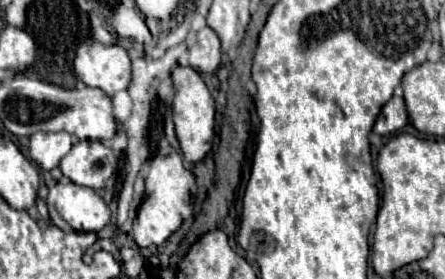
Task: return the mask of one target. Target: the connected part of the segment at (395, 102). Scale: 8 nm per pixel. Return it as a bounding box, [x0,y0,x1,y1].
[374,95,408,135]

